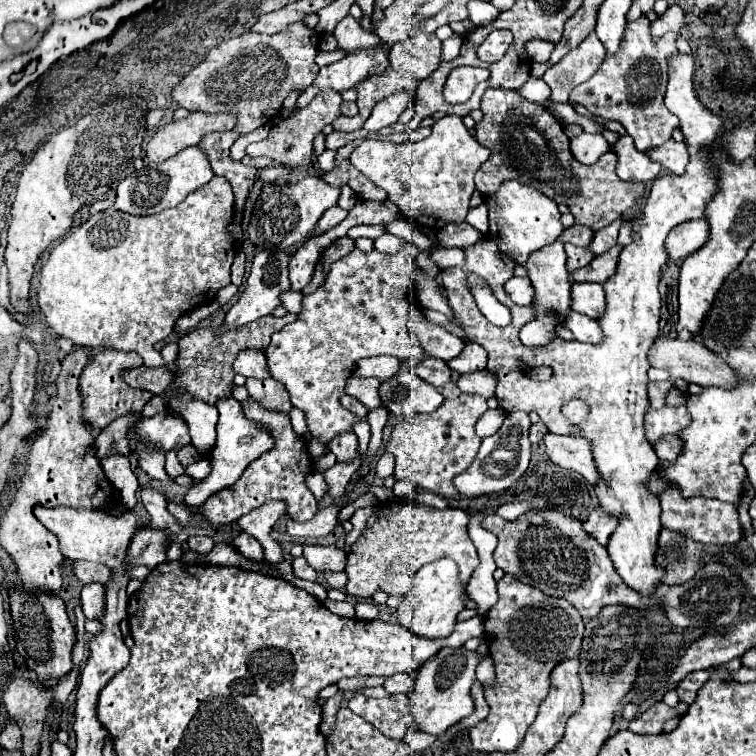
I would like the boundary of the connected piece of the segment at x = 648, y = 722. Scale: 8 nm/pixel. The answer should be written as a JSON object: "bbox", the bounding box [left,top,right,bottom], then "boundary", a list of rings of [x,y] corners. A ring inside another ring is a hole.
{"bbox":[629,701,679,735],"boundary":[[[663,701],[651,705],[647,711],[643,711],[639,717],[635,717],[631,723],[629,723],[629,729],[639,733],[639,735],[649,735],[649,733],[661,733],[663,731],[663,723],[667,719],[673,719],[677,717],[679,711],[677,709],[671,709],[667,707]]]}

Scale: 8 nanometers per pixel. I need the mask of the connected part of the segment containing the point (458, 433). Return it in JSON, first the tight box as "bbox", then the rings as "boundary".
{"bbox":[387,381,487,501],"boundary":[[[449,381],[449,385],[441,389],[445,401],[437,411],[415,415],[395,425],[391,439],[387,443],[387,451],[395,455],[397,479],[415,481],[425,491],[443,495],[447,499],[463,501],[465,497],[453,491],[453,475],[465,471],[479,451],[481,437],[477,437],[475,433],[475,423],[487,411],[487,401],[481,395],[463,393],[451,383],[453,381]]]}

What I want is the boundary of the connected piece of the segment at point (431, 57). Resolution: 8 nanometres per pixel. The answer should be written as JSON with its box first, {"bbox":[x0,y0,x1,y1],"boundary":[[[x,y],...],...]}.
{"bbox":[331,33,441,131],"boundary":[[[417,33],[413,39],[407,39],[403,43],[395,43],[389,51],[389,67],[385,69],[385,73],[381,75],[373,75],[361,83],[357,83],[355,91],[357,91],[357,107],[359,107],[359,113],[355,117],[337,117],[331,125],[333,129],[339,129],[339,131],[355,131],[359,129],[365,119],[371,115],[373,107],[385,99],[387,95],[393,95],[397,91],[407,91],[411,97],[415,97],[415,91],[417,91],[417,85],[427,79],[437,67],[439,67],[439,59],[441,59],[441,41],[433,35],[433,33]]]}

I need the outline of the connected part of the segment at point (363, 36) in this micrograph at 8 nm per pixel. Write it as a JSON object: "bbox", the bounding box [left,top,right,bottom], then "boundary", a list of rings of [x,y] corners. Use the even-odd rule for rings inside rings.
{"bbox":[335,15,379,51],"boundary":[[[347,15],[339,25],[335,27],[335,39],[339,43],[339,49],[343,51],[355,51],[355,49],[369,49],[373,45],[379,45],[379,39],[365,31],[359,21],[355,21],[351,15]]]}

